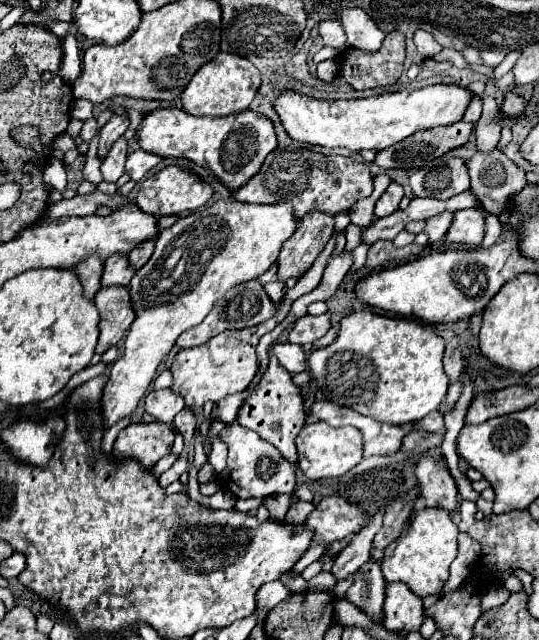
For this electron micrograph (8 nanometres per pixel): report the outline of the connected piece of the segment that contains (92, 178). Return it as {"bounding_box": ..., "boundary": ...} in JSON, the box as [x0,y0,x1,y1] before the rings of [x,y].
{"bounding_box":[83,133,103,186],"boundary":[[[99,133],[89,143],[89,149],[85,156],[86,162],[83,168],[83,178],[96,186],[103,181],[100,166],[102,161],[97,157],[97,147],[99,142]]]}

